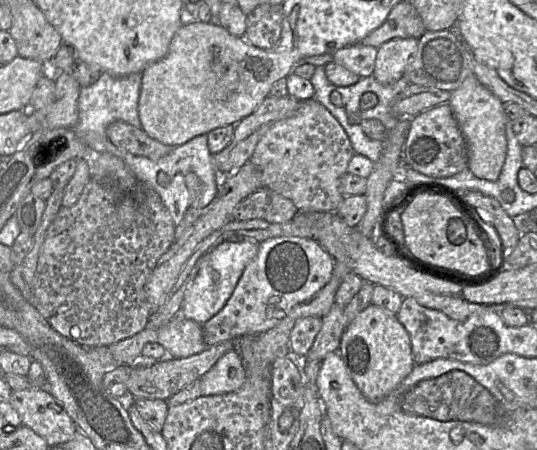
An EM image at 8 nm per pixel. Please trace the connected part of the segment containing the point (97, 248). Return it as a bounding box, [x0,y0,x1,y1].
[30,179,175,346]

